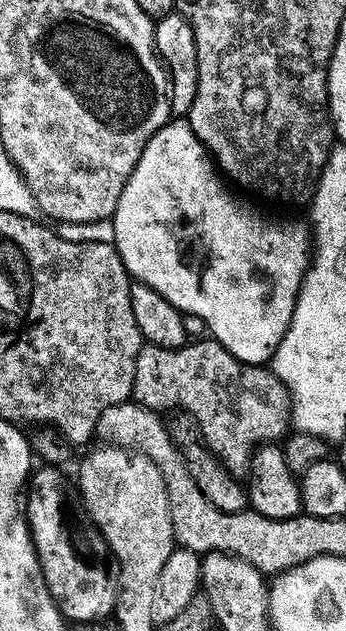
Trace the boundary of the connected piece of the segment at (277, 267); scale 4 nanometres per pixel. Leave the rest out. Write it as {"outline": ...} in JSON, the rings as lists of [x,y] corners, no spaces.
{"outline":[[[171,119],[166,122],[164,127],[160,127],[160,131],[156,131],[156,135],[152,135],[152,139],[146,144],[140,155],[138,166],[132,171],[132,175],[120,195],[120,203],[112,218],[114,239],[118,246],[118,254],[121,255],[123,263],[134,281],[143,281],[148,287],[160,291],[160,295],[164,295],[164,299],[168,299],[168,303],[172,303],[183,314],[200,315],[200,319],[204,319],[209,336],[221,343],[232,355],[236,355],[236,359],[249,365],[266,365],[273,358],[284,335],[290,330],[290,320],[294,314],[298,292],[312,260],[312,233],[307,222],[305,225],[302,221],[277,221],[274,217],[265,217],[264,214],[257,213],[252,206],[237,201],[226,190],[225,184],[227,185],[227,182],[223,180],[219,170],[212,164],[210,154],[206,152],[200,139],[196,139],[189,120]]]}

